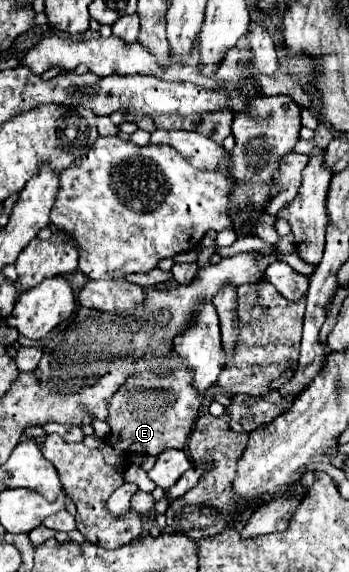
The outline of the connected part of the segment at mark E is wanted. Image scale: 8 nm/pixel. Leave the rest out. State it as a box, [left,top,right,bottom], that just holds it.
[40,342,200,548]

